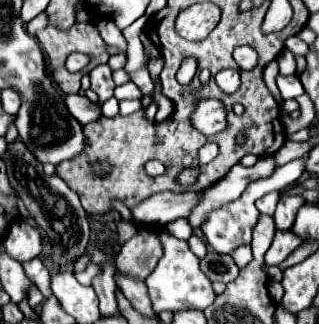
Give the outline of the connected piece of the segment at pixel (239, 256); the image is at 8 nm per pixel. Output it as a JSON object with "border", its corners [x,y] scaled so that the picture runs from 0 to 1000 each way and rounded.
{"border":[[[749,759],[749,765],[737,765],[737,772],[724,778],[724,796],[737,802],[737,815],[743,815],[749,827],[762,827],[768,815],[787,809],[787,759]]]}

